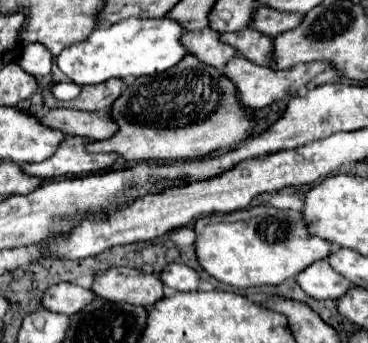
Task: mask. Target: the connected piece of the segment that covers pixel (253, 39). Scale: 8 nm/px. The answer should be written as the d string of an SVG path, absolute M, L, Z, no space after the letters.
M246 27L236 33L222 33L220 39L238 49L256 65L268 65L268 55L272 55L272 37L260 35L260 31L250 31L250 27Z

